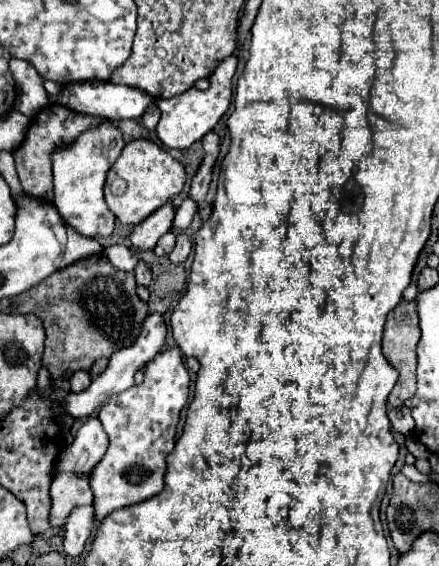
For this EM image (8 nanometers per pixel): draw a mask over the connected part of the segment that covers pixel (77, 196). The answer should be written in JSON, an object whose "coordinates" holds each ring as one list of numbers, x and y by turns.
{"coordinates":[[114,123,84,131,72,145,52,155,54,165,54,207,66,225,86,237,108,237,114,231,114,213,104,203,104,181,112,163,122,153,122,131]]}

